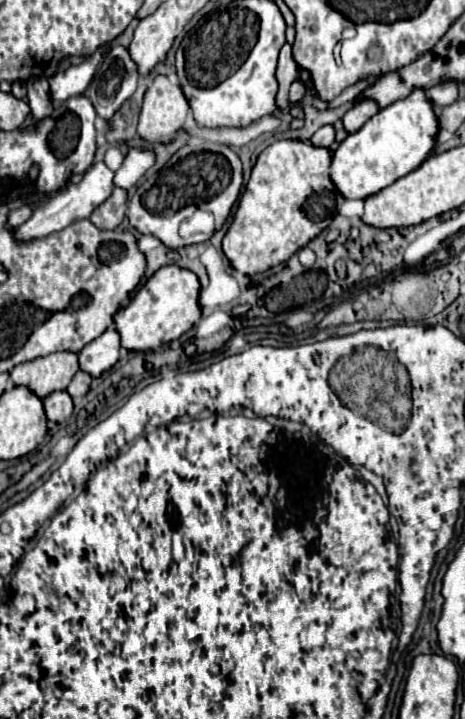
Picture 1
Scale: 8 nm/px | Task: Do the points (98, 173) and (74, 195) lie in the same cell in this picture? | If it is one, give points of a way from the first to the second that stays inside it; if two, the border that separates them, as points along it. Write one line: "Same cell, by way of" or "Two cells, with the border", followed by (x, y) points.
Same cell, by way of (76, 195)

